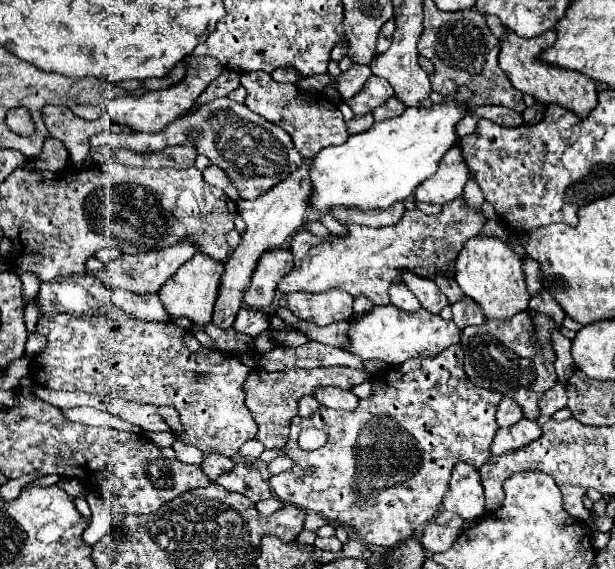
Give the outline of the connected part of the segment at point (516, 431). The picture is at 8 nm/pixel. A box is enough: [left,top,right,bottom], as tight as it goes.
[490,417,542,455]

